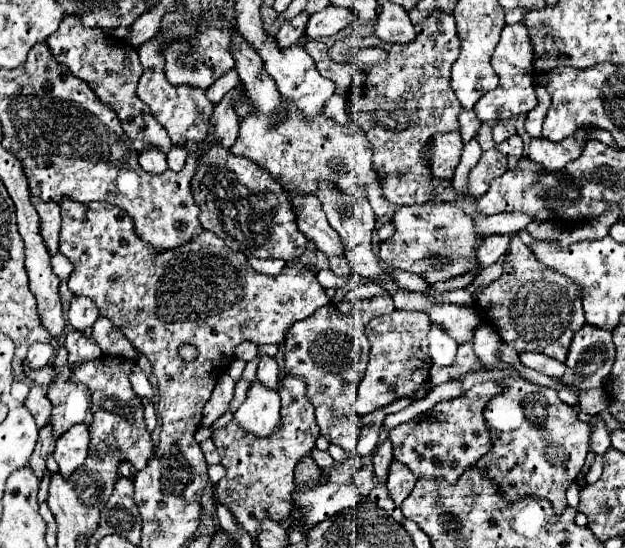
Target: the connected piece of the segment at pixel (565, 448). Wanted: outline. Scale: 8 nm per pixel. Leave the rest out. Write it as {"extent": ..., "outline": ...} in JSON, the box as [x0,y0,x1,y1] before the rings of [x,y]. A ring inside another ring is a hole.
{"extent":[476,377,588,515],"outline":[[[504,377],[502,393],[492,397],[484,407],[484,421],[490,431],[492,447],[476,463],[486,479],[496,483],[500,495],[508,503],[536,495],[548,499],[554,515],[560,515],[566,505],[566,489],[576,481],[588,455],[588,423],[576,417],[574,407],[560,401],[550,387],[534,385],[522,377]]]}

